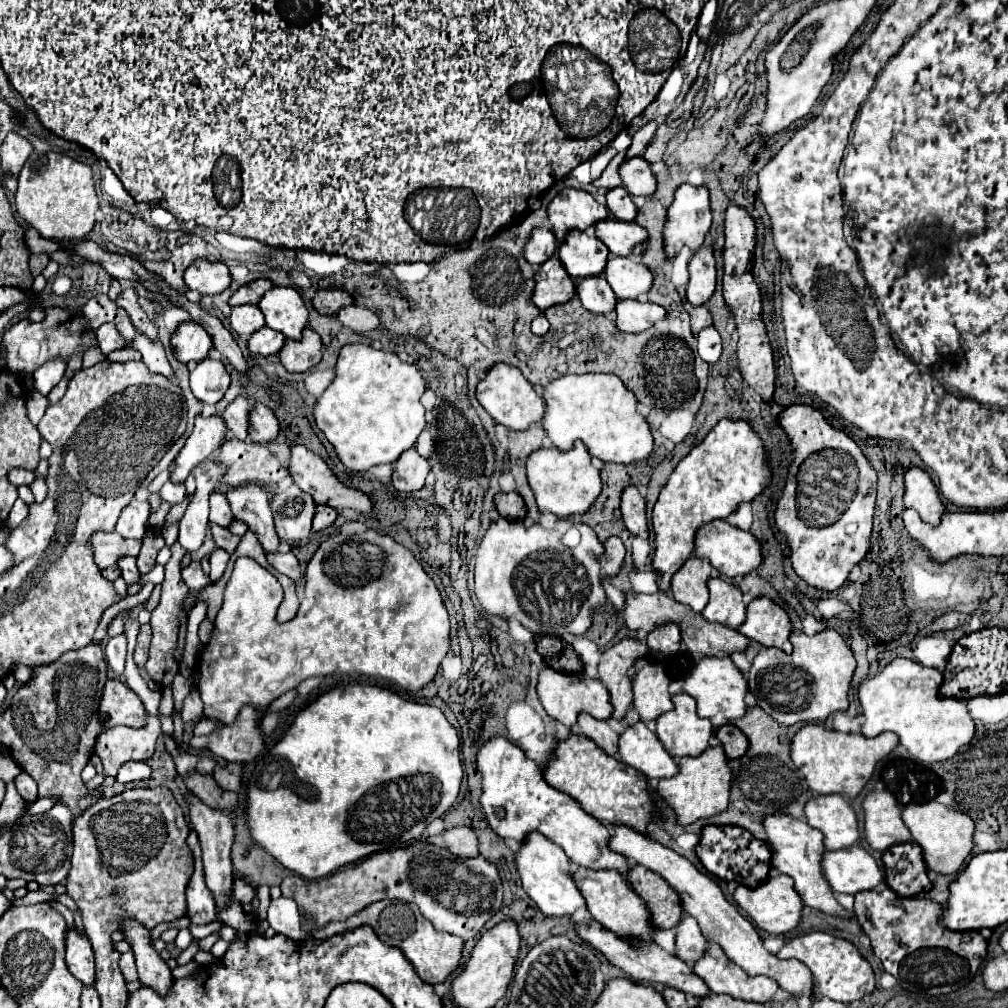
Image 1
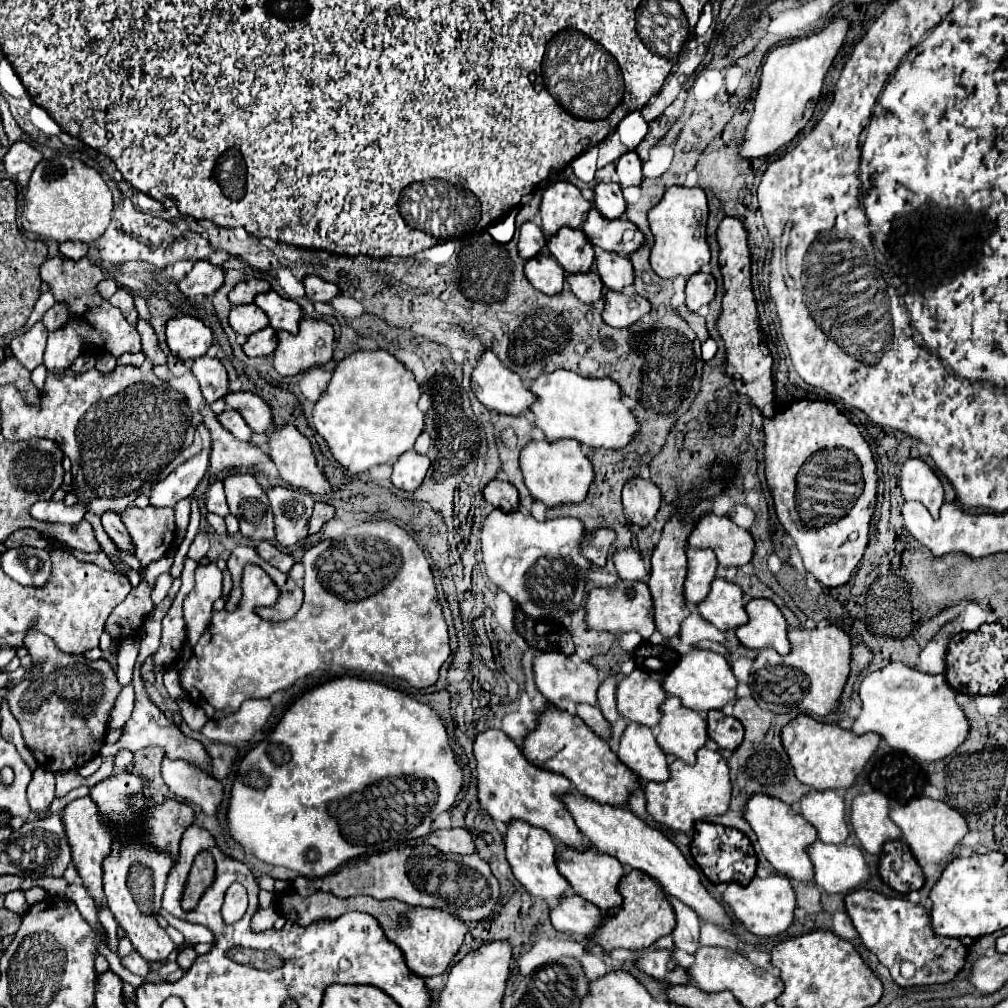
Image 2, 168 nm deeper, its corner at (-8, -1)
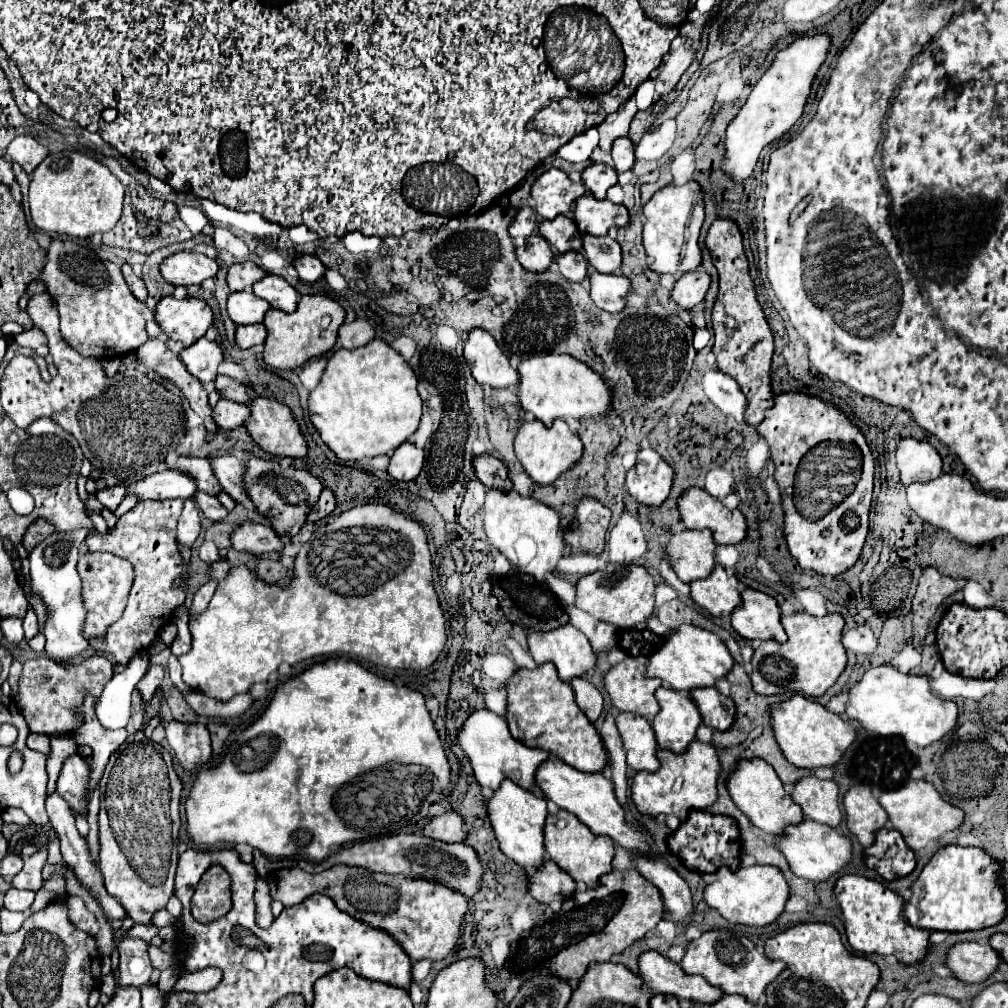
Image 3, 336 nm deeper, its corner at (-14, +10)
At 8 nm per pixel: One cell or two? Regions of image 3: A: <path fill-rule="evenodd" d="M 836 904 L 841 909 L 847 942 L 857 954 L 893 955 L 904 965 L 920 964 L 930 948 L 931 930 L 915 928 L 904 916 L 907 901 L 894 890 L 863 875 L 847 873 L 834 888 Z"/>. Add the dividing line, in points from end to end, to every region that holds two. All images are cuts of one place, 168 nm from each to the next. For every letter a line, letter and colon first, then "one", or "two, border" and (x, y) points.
A: one

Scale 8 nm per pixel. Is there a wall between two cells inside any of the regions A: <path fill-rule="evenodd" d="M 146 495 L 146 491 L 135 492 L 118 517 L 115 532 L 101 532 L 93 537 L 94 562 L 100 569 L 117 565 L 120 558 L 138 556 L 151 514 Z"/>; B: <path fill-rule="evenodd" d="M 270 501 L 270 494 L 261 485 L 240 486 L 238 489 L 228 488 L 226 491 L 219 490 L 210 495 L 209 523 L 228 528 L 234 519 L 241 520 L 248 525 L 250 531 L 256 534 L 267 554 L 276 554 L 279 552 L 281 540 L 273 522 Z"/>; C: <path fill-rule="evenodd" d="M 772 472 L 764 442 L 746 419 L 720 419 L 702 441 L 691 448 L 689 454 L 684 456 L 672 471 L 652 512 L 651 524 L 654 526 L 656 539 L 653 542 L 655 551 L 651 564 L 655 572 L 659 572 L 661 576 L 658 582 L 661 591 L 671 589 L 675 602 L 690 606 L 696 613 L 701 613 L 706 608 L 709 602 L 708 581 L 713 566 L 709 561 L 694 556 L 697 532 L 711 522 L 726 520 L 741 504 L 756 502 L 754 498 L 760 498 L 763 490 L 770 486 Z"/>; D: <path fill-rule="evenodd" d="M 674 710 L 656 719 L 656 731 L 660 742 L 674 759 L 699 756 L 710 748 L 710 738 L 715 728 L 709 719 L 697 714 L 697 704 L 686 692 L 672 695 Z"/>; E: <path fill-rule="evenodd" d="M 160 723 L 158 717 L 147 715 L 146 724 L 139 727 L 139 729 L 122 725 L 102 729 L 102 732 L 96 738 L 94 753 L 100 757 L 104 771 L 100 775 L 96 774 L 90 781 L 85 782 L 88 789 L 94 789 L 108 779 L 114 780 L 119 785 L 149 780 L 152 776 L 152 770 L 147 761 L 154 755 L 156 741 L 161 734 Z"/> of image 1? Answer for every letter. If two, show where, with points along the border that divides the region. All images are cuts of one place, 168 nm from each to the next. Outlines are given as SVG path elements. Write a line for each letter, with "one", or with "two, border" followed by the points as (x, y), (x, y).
A: two, border (115, 532), (124, 537), (141, 541)
B: two, border (226, 491), (225, 495), (234, 518)
C: two, border (693, 556), (671, 576), (671, 588)
D: one
E: two, border (146, 763), (143, 761), (126, 762), (116, 772), (114, 779)

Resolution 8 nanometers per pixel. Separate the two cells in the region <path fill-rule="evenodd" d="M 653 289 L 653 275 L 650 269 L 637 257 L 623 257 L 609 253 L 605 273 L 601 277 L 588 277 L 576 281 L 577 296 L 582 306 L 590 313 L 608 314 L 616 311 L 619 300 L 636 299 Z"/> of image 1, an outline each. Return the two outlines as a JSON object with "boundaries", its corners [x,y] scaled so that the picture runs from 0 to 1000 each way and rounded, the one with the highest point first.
{"boundaries":[[[[604,251],[600,271],[603,282],[613,298],[631,297],[648,287],[645,267],[632,255],[618,255]]],[[[598,274],[572,278],[571,289],[577,304],[585,311],[603,312],[611,309],[614,298]]]]}

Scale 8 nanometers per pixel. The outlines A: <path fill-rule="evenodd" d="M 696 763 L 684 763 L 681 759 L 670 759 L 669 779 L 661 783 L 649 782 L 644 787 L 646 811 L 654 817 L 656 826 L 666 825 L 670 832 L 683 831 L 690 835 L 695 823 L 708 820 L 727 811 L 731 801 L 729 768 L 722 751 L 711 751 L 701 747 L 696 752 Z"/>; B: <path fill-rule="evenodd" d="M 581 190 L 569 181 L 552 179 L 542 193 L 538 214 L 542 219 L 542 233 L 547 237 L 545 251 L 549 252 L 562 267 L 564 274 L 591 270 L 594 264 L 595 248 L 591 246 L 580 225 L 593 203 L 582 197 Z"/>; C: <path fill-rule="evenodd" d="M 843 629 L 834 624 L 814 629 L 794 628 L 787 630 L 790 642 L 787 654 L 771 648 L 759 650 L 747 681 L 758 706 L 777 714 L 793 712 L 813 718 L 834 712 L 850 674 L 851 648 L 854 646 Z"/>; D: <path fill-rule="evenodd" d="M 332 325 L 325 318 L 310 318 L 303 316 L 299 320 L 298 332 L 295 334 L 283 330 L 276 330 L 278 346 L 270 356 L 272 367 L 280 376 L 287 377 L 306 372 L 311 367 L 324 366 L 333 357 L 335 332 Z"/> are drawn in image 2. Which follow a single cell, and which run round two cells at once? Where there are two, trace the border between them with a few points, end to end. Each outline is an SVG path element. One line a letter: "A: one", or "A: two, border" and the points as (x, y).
A: one
B: two, border (579, 228), (562, 226), (547, 238)
C: one
D: one

